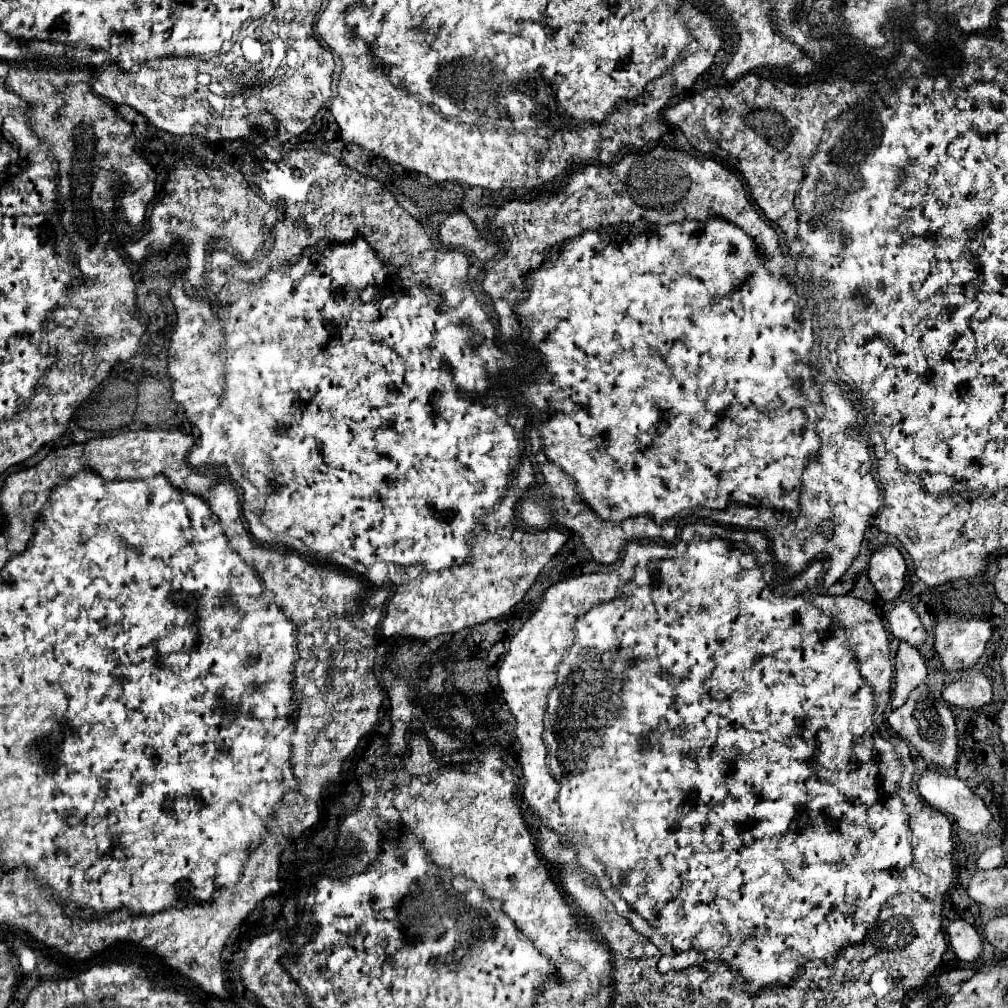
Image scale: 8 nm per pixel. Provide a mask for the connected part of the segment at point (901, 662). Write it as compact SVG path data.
M901 642L895 656L895 686L891 694L891 706L899 708L901 704L905 704L909 692L917 684L925 682L925 676L927 676L925 660L917 652L917 648Z

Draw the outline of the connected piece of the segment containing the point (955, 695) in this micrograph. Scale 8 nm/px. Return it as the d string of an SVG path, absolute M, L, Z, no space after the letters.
M963 670L957 680L949 682L943 688L943 700L953 706L977 710L983 704L989 704L991 698L993 698L991 682L977 670Z

